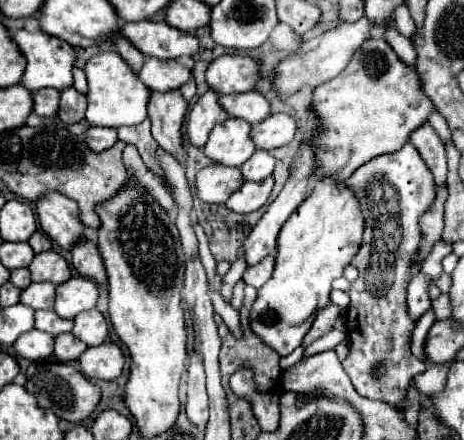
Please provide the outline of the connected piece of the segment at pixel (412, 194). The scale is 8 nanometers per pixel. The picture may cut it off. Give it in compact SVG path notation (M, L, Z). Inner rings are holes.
M407 143L395 153L379 155L361 165L347 179L347 185L361 201L367 227L363 233L363 245L351 261L357 267L359 277L349 289L351 303L345 319L351 347L343 361L343 369L351 377L359 395L397 403L397 399L403 399L411 379L427 369L427 365L411 353L415 321L407 313L407 285L423 241L419 219L431 209L437 197L435 181L415 147Z

